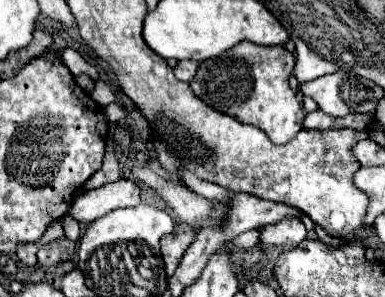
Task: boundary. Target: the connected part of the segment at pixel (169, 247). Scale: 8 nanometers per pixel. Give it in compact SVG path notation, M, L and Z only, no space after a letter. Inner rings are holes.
M176 226L174 234L162 238L162 256L168 276L174 274L176 266L180 264L184 252L192 242L194 242L194 230L190 230L190 226Z

